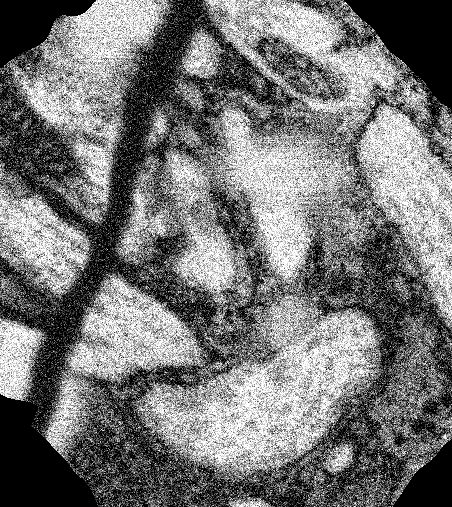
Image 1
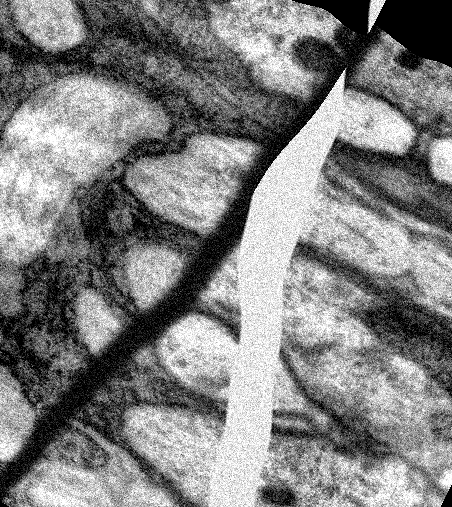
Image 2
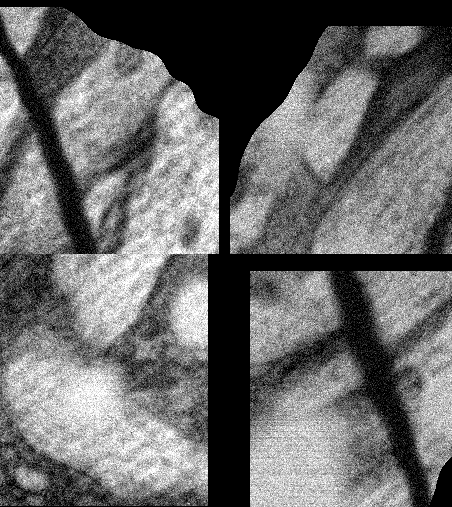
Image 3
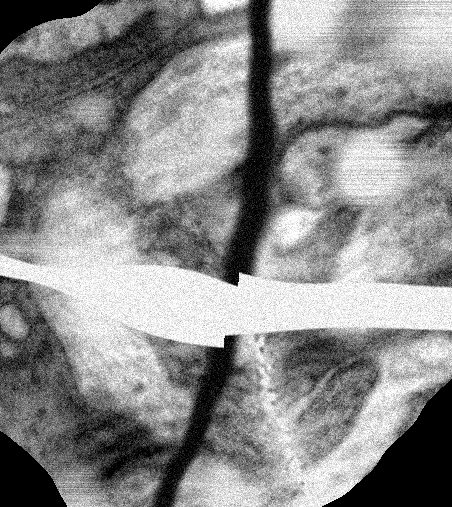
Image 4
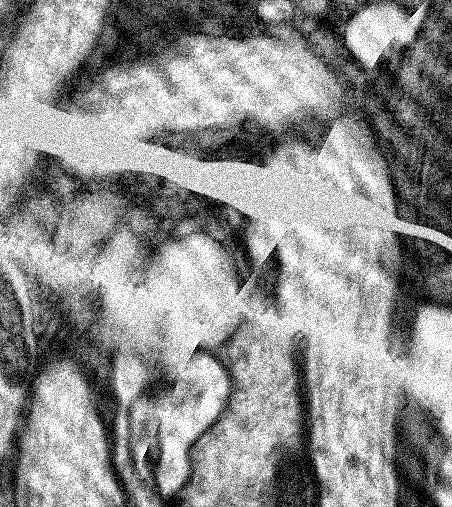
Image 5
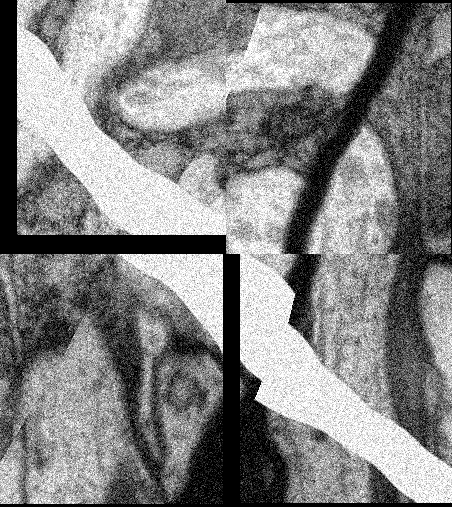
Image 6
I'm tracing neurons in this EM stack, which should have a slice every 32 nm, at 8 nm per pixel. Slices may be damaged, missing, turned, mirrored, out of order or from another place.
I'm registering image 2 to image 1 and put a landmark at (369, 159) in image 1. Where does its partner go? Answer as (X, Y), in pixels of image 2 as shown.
(29, 413)

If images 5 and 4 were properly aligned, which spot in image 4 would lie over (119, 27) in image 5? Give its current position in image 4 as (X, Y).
(117, 463)

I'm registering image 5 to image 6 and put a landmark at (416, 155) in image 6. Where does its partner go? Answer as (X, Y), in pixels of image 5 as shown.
(417, 179)

